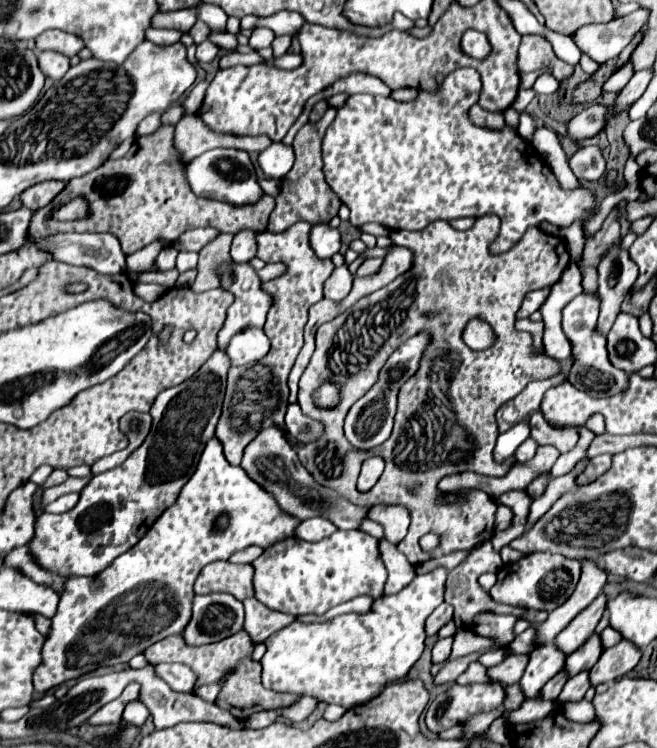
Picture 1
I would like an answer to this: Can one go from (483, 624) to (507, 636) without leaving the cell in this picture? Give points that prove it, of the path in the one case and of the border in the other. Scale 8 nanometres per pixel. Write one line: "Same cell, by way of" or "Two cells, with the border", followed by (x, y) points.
Same cell, by way of (494, 629)

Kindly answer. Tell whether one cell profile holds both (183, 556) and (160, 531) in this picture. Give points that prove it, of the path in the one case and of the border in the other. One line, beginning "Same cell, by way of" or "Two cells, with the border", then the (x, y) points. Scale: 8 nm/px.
Same cell, by way of (190, 540)

